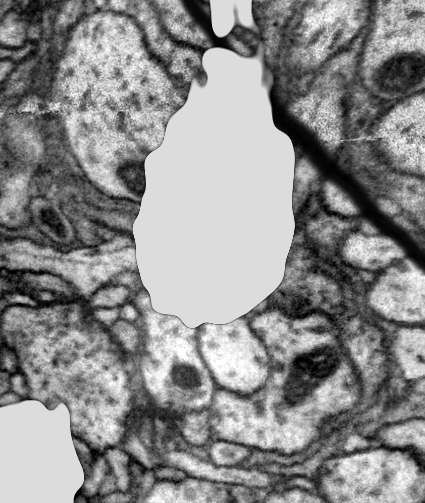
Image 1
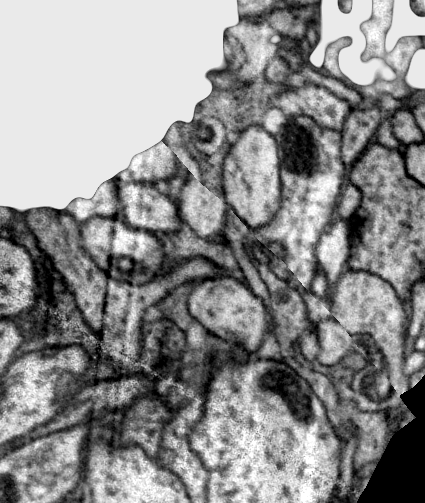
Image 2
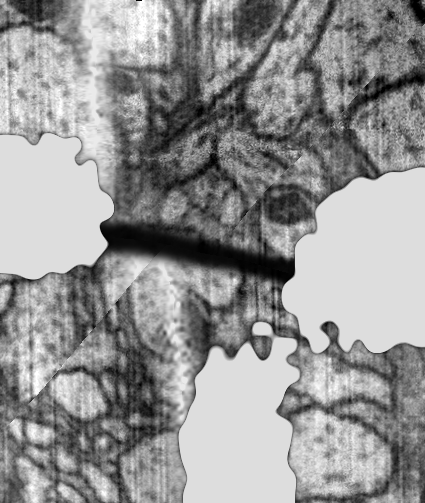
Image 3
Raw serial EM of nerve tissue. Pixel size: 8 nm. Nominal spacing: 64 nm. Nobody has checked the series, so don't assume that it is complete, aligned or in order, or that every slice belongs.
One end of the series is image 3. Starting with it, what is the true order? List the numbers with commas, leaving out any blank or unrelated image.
3, 2, 1

